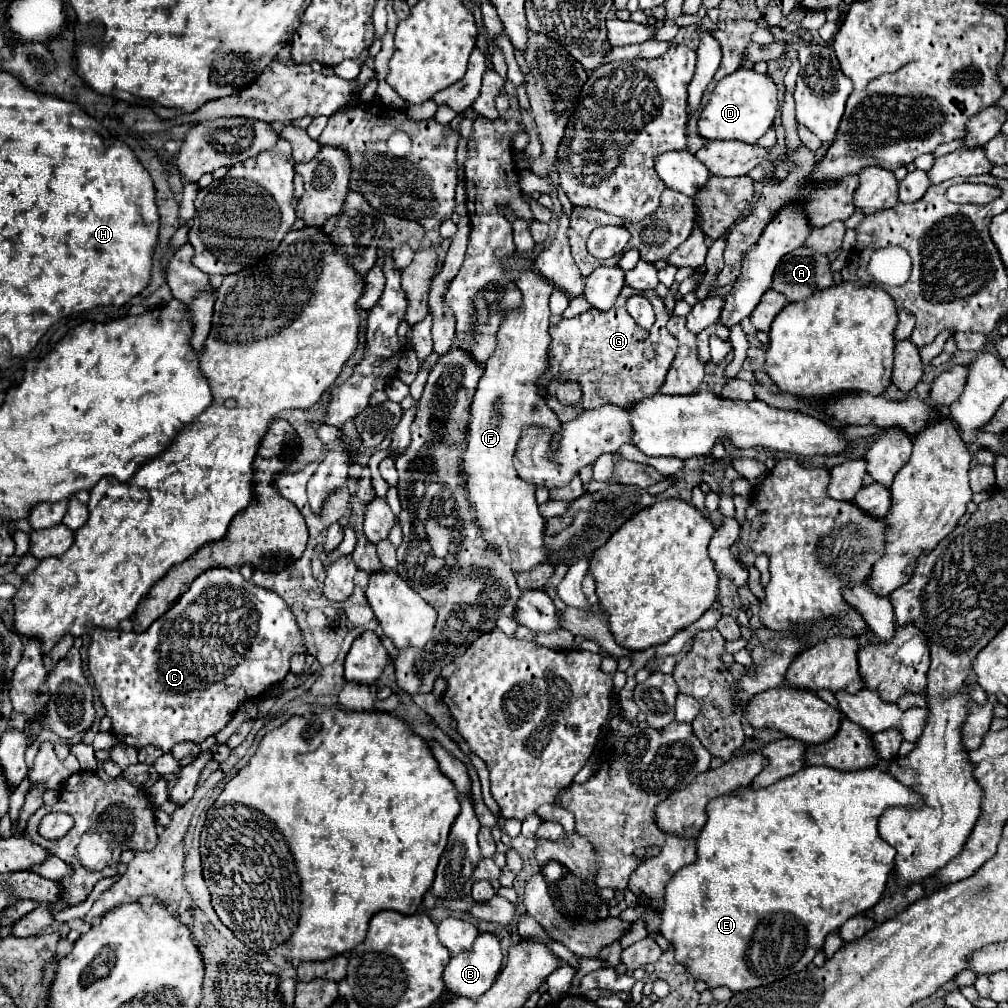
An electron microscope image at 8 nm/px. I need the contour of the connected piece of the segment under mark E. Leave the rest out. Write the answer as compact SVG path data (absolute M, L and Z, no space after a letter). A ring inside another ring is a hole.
M806 767L786 779L776 781L770 787L764 789L754 789L752 785L740 787L728 795L720 795L708 803L708 821L702 827L696 845L698 845L698 857L694 865L682 867L666 885L664 893L664 907L660 913L660 933L666 941L672 943L676 961L686 967L686 971L702 979L710 989L714 987L728 987L730 991L744 991L744 989L754 989L760 985L774 983L782 977L788 977L790 973L798 973L806 969L808 963L812 963L814 955L822 949L826 935L840 929L844 921L848 921L854 915L860 915L874 907L886 889L886 881L890 877L890 871L894 869L894 855L896 851L880 837L878 833L878 819L884 809L896 807L896 805L922 805L922 799L908 789L906 785L900 785L892 775L888 775L882 769L864 769L864 771L836 771L830 767Z

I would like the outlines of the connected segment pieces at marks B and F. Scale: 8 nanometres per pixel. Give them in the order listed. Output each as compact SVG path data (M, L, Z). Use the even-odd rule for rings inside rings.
M480 933L470 951L450 959L444 983L452 993L476 999L492 987L502 967L502 957L498 937L494 933Z
M526 267L522 271L522 275L516 279L516 285L522 293L522 305L518 309L506 313L498 327L496 351L484 365L484 375L480 377L478 389L474 393L474 401L470 405L472 423L468 425L468 445L464 449L462 463L464 463L464 471L468 475L466 491L468 491L470 501L476 507L476 519L480 521L480 525L484 529L486 541L496 543L502 561L506 561L516 573L522 573L522 571L528 571L528 569L544 563L548 557L548 551L544 547L546 519L538 513L538 503L534 499L534 485L522 481L516 475L514 451L516 451L520 433L526 425L540 425L540 427L550 427L552 431L558 431L560 421L558 421L556 413L546 405L546 401L538 395L538 387L536 387L536 381L548 369L548 345L550 345L548 299L550 299L554 285L548 285L548 281L544 277L538 277L538 273L532 267Z

